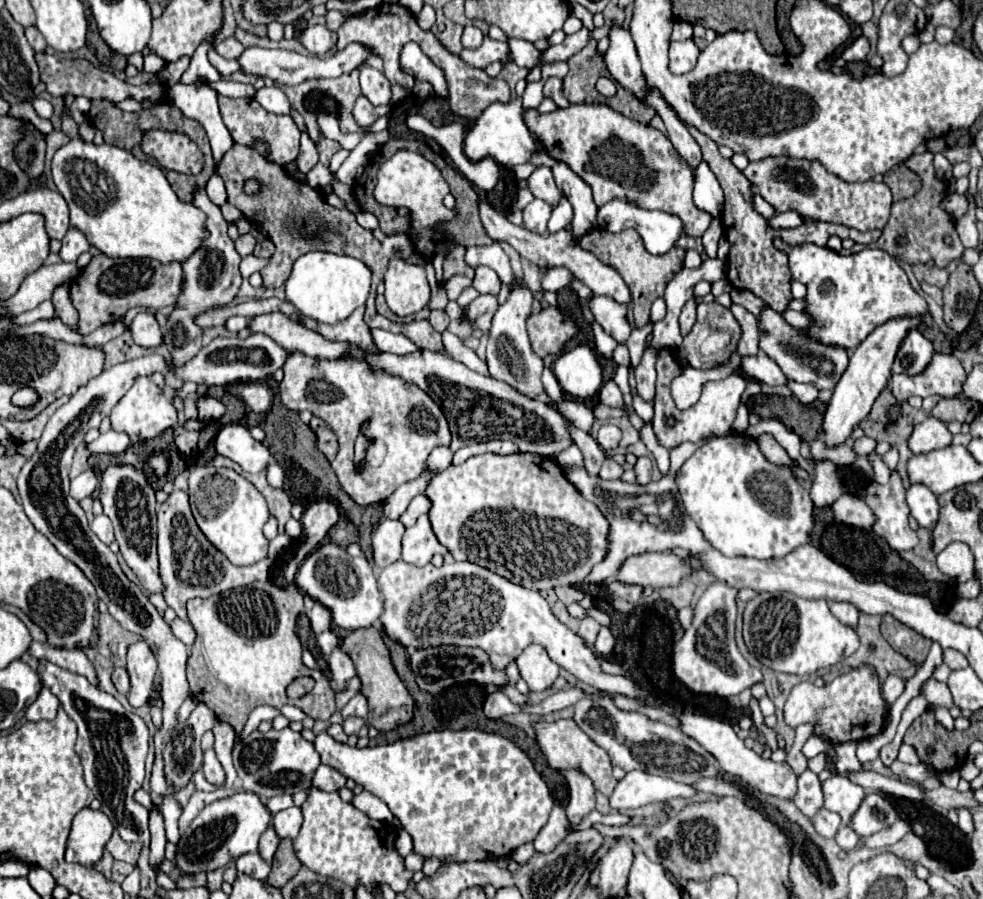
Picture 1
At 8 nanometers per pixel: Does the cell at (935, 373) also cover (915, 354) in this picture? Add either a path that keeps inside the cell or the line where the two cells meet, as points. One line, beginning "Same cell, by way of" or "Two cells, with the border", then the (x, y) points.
Two cells, with the border (891, 373), (908, 376), (920, 375), (920, 372), (923, 372), (924, 368), (927, 368), (928, 364), (931, 363), (932, 356), (935, 355), (935, 352)

